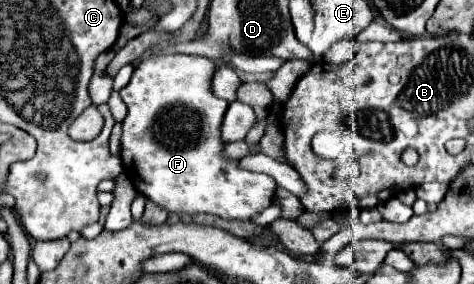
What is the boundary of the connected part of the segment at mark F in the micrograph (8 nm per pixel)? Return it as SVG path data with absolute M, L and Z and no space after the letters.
M152 55L144 57L134 69L130 83L120 91L122 101L128 107L128 115L122 121L120 137L120 159L124 173L136 191L140 191L152 203L168 209L176 215L196 215L210 213L220 219L242 219L250 221L260 215L274 199L274 179L266 173L256 173L242 169L236 159L226 159L222 155L224 141L220 137L220 125L228 109L228 101L220 99L212 91L212 77L216 73L216 63L206 57L196 55Z

